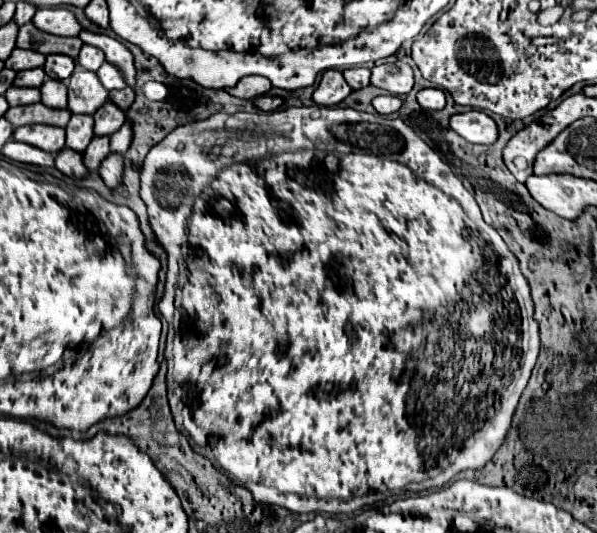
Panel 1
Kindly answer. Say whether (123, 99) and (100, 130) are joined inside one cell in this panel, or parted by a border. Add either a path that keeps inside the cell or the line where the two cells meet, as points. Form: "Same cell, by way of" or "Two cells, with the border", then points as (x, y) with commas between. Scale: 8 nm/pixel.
Two cells, with the border (107, 102), (116, 105), (119, 109), (121, 109), (121, 111), (126, 112)

